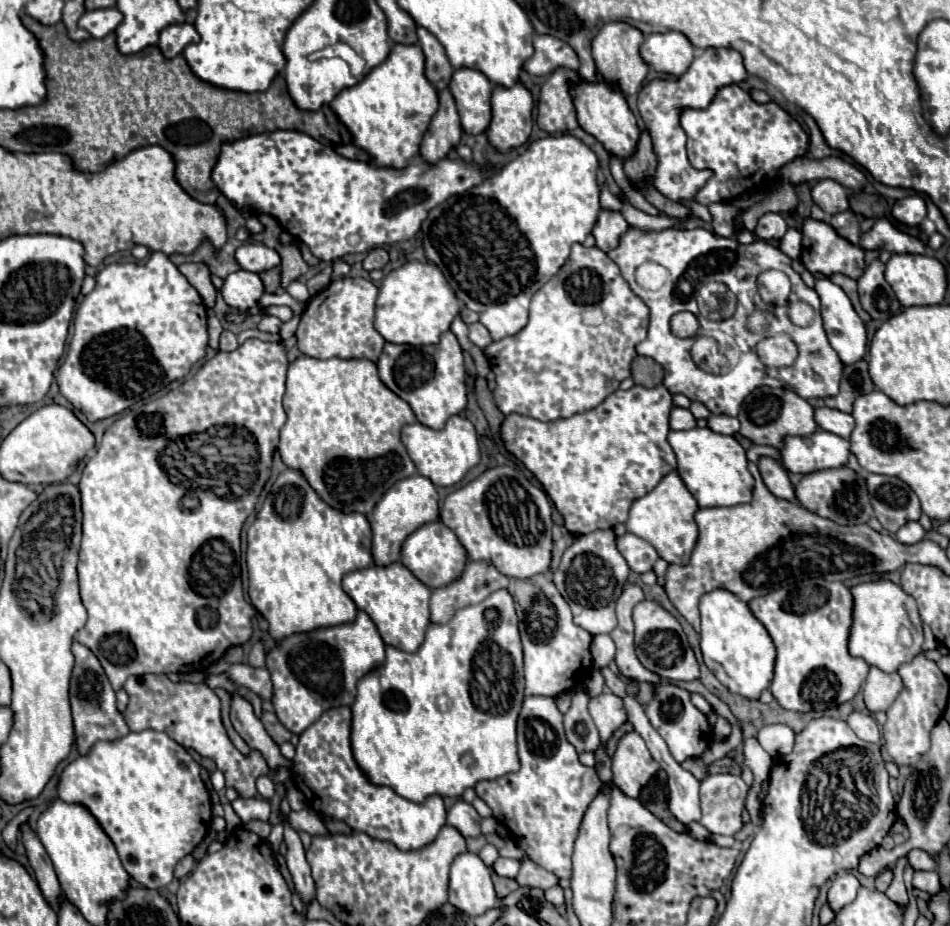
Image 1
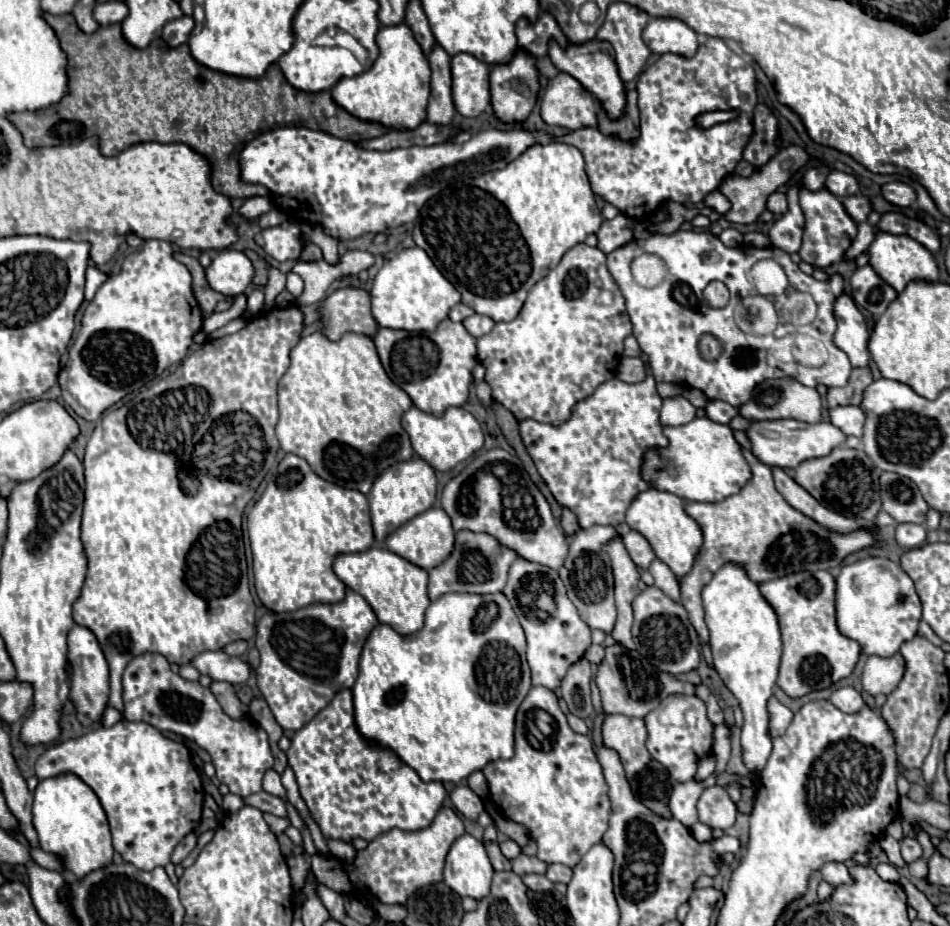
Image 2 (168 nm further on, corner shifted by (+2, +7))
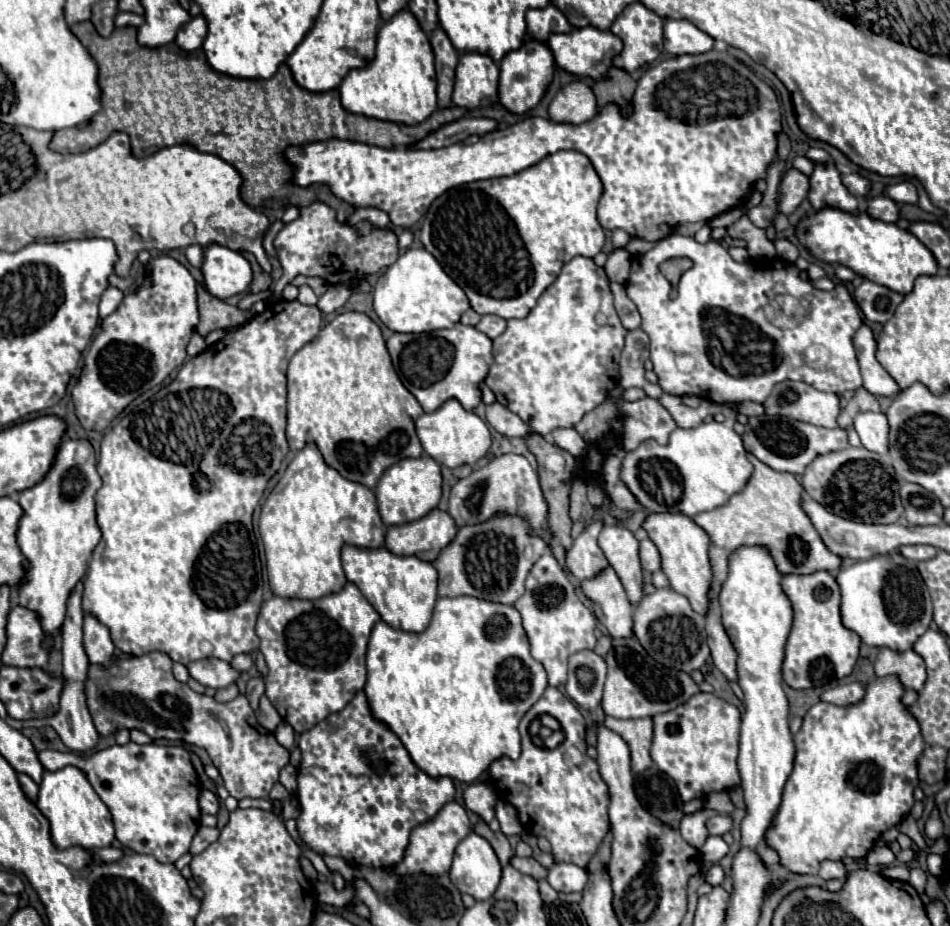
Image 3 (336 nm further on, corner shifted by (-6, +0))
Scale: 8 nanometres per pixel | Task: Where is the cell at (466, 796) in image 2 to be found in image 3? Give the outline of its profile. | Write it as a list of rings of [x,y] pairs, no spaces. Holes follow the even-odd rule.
[[[476,782],[476,784],[470,784],[468,790],[464,792],[464,802],[466,802],[466,808],[476,812],[482,820],[490,822],[494,816],[496,816],[496,802],[498,802],[498,796],[496,792],[492,790],[490,784],[486,782]]]

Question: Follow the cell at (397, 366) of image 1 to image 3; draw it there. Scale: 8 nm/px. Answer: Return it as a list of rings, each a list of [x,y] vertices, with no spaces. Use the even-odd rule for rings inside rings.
[[[456,324],[454,328],[442,328],[432,334],[430,332],[392,334],[386,344],[388,344],[388,352],[392,356],[394,368],[398,370],[398,374],[402,378],[402,384],[416,396],[416,400],[420,402],[424,412],[434,412],[438,406],[442,406],[450,398],[456,398],[466,410],[474,410],[480,404],[480,400],[482,400],[480,382],[484,382],[488,368],[494,362],[494,356],[492,356],[492,340],[486,334],[482,334],[480,330],[476,330],[474,326]]]

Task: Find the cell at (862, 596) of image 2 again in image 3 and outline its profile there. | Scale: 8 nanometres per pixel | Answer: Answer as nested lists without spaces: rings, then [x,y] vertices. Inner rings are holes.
[[[900,552],[874,556],[840,568],[836,582],[842,590],[842,622],[858,632],[868,646],[894,648],[904,652],[922,636],[932,622],[932,600],[928,588],[916,568],[916,562],[906,560]]]

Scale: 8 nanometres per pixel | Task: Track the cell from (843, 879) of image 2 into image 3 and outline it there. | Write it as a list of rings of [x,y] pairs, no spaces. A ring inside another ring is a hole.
[[[824,860],[820,864],[820,870],[818,870],[818,876],[824,878],[824,880],[832,880],[832,878],[846,878],[846,868],[842,862],[834,862],[834,860]]]

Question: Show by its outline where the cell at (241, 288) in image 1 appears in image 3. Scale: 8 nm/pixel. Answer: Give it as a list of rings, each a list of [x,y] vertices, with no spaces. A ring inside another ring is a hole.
[[[208,244],[202,248],[204,260],[202,260],[202,276],[206,290],[216,298],[230,298],[234,294],[248,292],[248,286],[252,282],[252,268],[248,260],[220,244]]]

